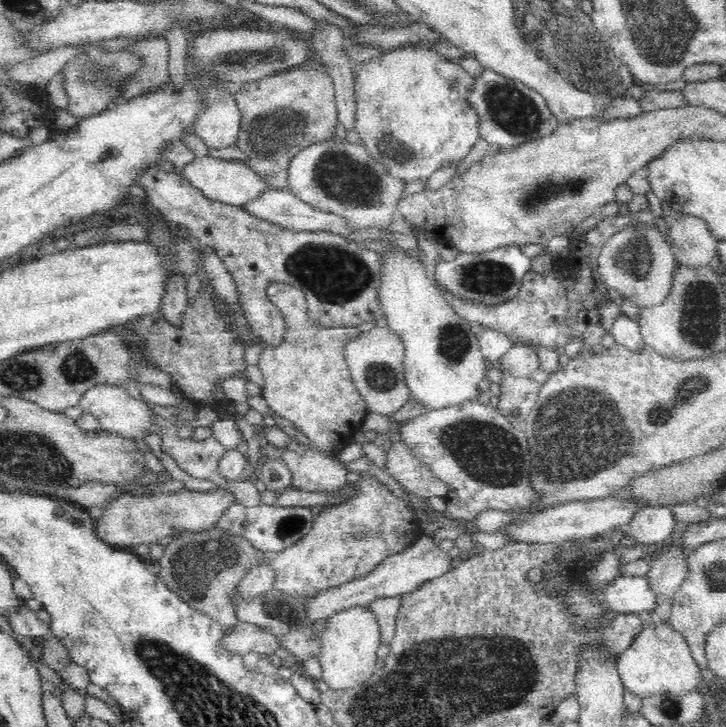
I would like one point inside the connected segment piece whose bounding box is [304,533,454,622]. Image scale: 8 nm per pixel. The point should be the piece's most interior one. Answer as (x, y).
(399, 574)

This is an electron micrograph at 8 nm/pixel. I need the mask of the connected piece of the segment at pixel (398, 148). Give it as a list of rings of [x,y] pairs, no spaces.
[[[408,46],[406,48],[394,49],[392,51],[386,51],[384,55],[368,59],[358,65],[355,69],[355,84],[354,84],[354,100],[356,101],[356,126],[363,144],[370,153],[370,156],[381,162],[388,169],[390,175],[403,180],[408,185],[410,182],[416,182],[418,179],[428,180],[434,172],[442,168],[442,164],[457,164],[459,165],[472,150],[472,146],[476,144],[476,140],[480,138],[479,128],[480,119],[478,113],[472,103],[469,101],[470,92],[474,86],[474,77],[470,76],[468,72],[464,71],[460,67],[459,63],[455,63],[450,59],[444,58],[441,54],[434,52],[430,48],[415,48]]]

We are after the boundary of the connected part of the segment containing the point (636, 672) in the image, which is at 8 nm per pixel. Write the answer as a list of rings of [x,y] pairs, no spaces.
[[[670,622],[660,626],[644,623],[642,632],[632,643],[628,651],[616,661],[618,674],[628,692],[646,698],[664,692],[692,694],[700,686],[701,666],[692,657],[683,636],[671,627]]]

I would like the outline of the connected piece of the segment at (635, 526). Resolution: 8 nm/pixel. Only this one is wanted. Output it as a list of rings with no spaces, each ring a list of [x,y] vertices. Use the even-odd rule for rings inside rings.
[[[644,507],[623,534],[634,543],[658,544],[670,538],[676,528],[676,522],[670,507]]]

